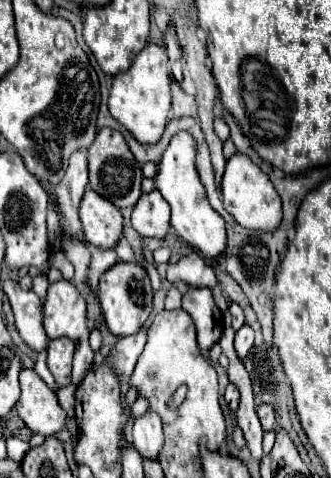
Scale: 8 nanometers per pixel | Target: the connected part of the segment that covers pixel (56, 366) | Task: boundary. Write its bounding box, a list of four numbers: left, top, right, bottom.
[47,338,73,388]

